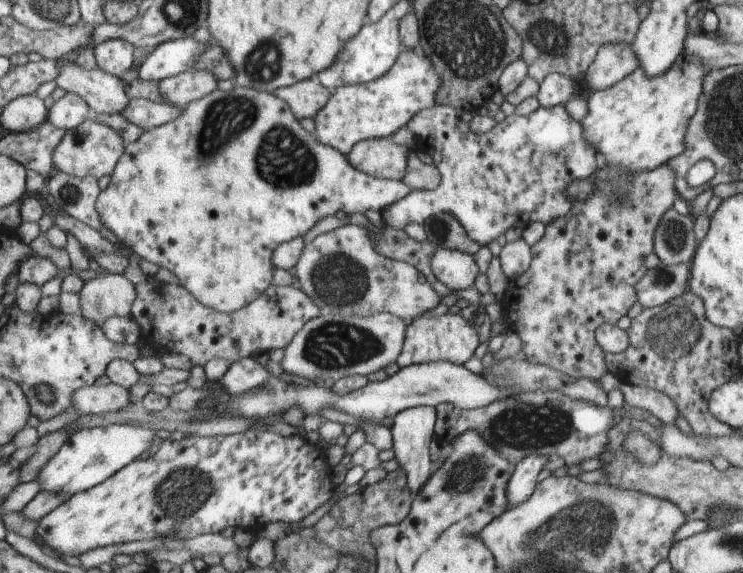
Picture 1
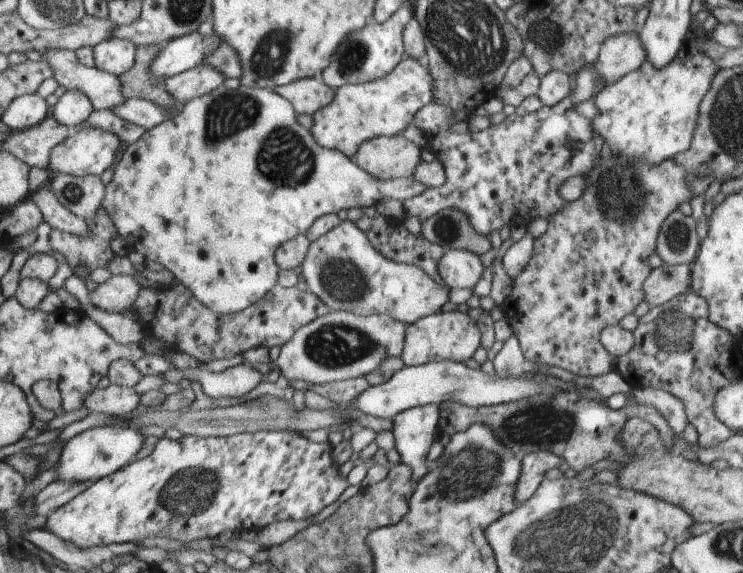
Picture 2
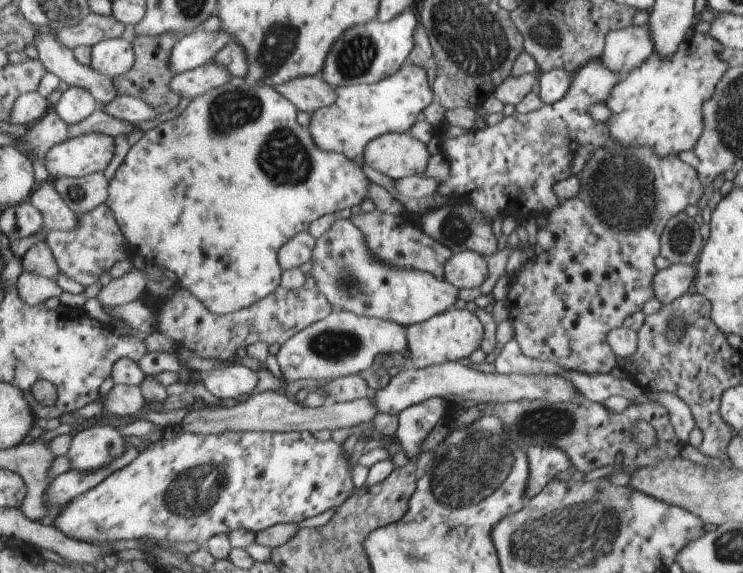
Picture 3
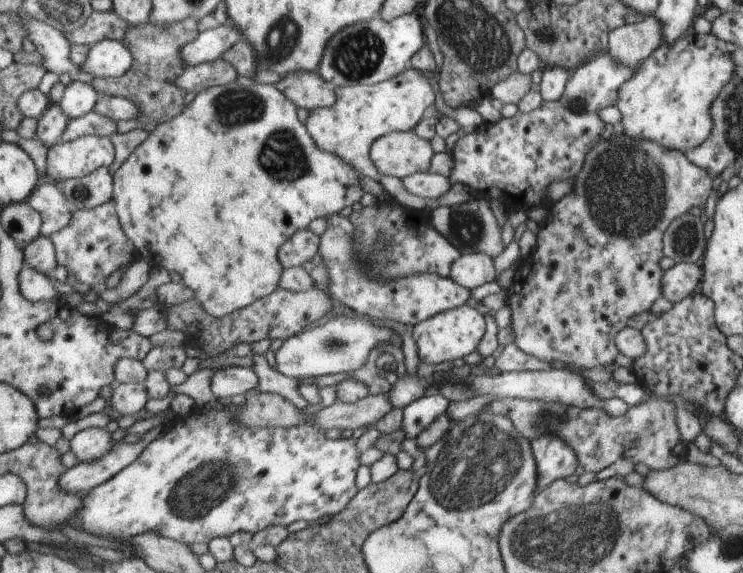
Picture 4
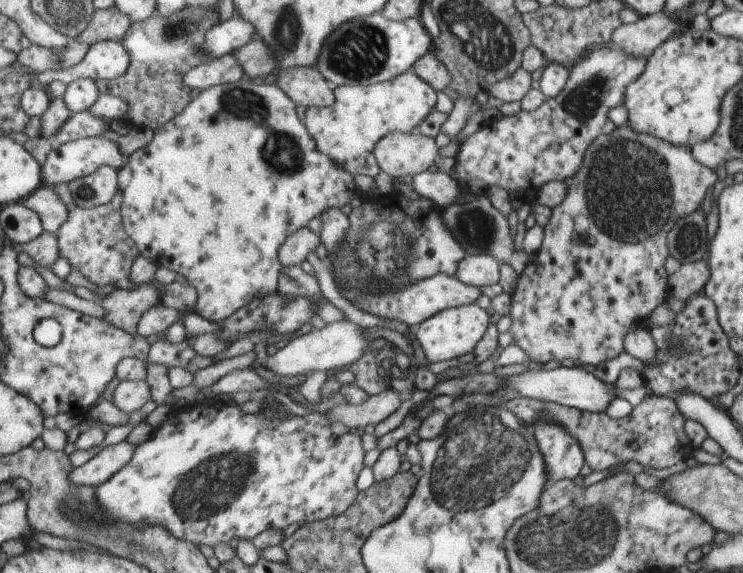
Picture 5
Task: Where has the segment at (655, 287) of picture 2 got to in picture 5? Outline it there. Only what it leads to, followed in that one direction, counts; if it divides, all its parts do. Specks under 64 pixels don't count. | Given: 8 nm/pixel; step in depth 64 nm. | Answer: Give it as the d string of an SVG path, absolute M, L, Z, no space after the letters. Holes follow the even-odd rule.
M707 260L685 263L679 266L679 270L673 272L667 280L671 288L671 297L679 300L687 300L697 294L709 280L709 268Z

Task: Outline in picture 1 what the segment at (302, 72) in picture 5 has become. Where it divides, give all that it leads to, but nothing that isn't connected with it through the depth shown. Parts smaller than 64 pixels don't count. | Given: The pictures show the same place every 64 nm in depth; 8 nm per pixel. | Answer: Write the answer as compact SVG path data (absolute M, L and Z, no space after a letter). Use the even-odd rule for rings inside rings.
M311 75L311 78L301 82L279 87L273 93L289 106L294 116L301 120L317 115L318 111L326 106L331 91L322 85L317 75Z

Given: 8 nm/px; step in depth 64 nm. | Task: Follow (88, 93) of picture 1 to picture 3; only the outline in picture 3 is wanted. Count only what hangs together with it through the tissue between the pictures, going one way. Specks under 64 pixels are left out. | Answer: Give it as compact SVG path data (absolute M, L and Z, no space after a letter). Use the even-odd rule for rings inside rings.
M37 27L40 34L35 47L43 65L59 80L70 87L87 90L99 103L107 105L118 98L115 78L102 74L92 67L83 65L72 49L62 46L56 38L55 31L48 27Z

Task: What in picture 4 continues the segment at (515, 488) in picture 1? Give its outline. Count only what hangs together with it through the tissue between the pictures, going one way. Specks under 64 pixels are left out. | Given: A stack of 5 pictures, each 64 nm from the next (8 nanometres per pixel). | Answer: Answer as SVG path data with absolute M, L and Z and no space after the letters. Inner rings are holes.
M544 435L531 440L531 453L537 473L538 491L555 480L569 476L578 466L573 452L555 436Z

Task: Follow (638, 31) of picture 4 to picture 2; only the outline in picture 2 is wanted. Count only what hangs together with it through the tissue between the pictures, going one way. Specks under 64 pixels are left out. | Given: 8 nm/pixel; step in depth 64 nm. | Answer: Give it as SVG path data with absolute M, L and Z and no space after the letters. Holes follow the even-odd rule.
M637 32L612 35L605 40L591 65L603 85L615 83L645 61Z

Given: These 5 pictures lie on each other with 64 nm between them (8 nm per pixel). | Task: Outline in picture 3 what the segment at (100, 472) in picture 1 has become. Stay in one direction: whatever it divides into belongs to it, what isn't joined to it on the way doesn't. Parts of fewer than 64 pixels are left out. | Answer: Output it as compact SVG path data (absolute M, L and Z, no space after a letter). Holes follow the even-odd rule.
M96 425L74 436L67 456L71 460L71 470L93 473L107 469L129 450L129 440L121 430L110 425Z

